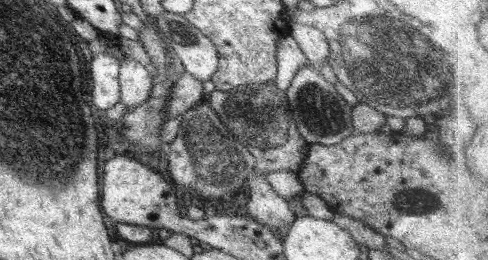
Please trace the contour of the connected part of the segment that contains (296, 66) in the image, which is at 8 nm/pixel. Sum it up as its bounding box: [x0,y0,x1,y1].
[276,34,309,91]

